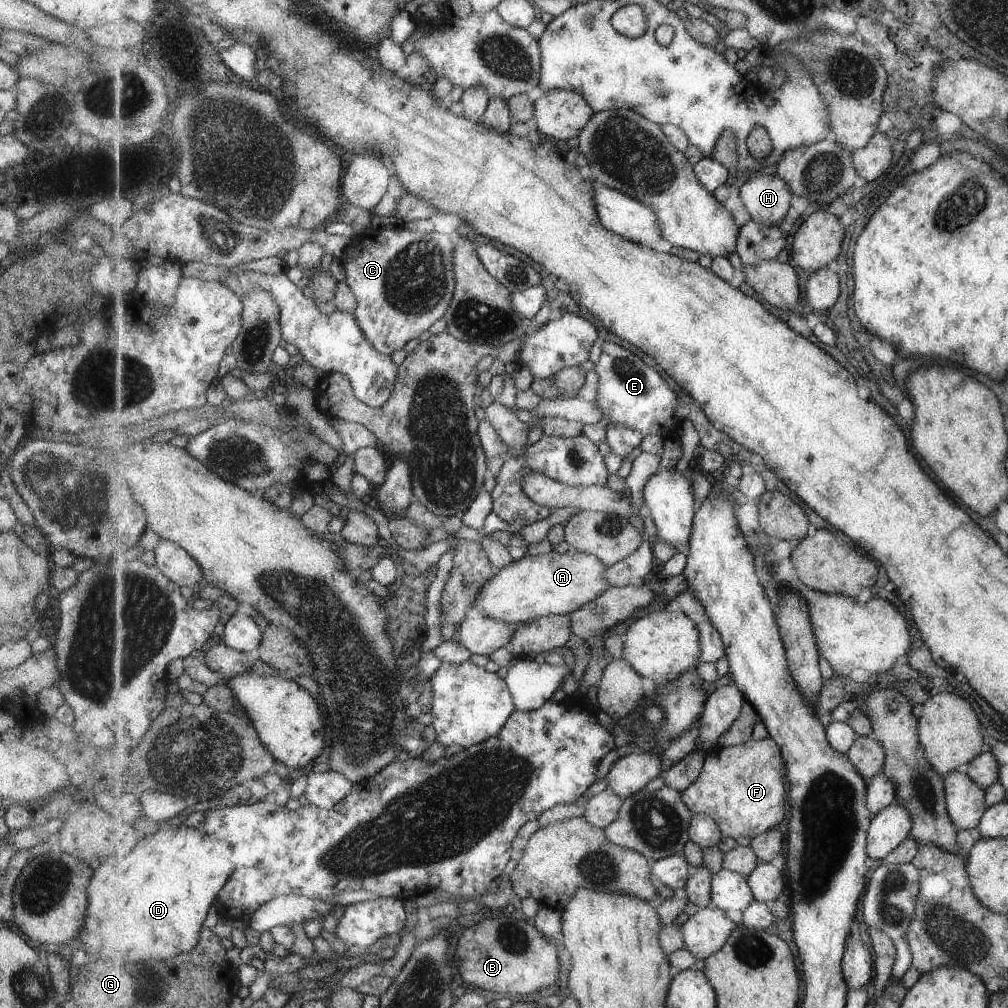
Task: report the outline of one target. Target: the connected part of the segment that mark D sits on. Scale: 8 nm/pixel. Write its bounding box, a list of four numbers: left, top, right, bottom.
[77,826,235,964]

